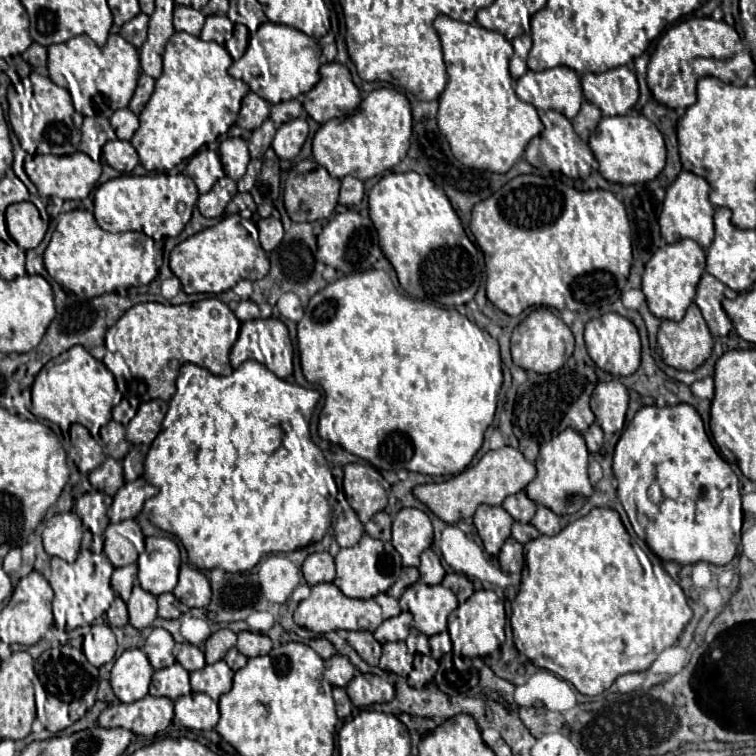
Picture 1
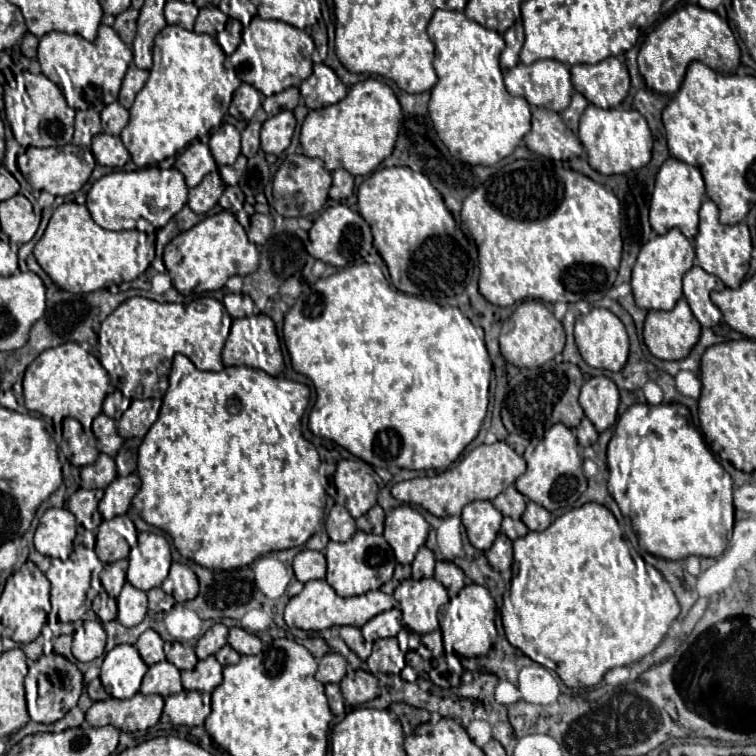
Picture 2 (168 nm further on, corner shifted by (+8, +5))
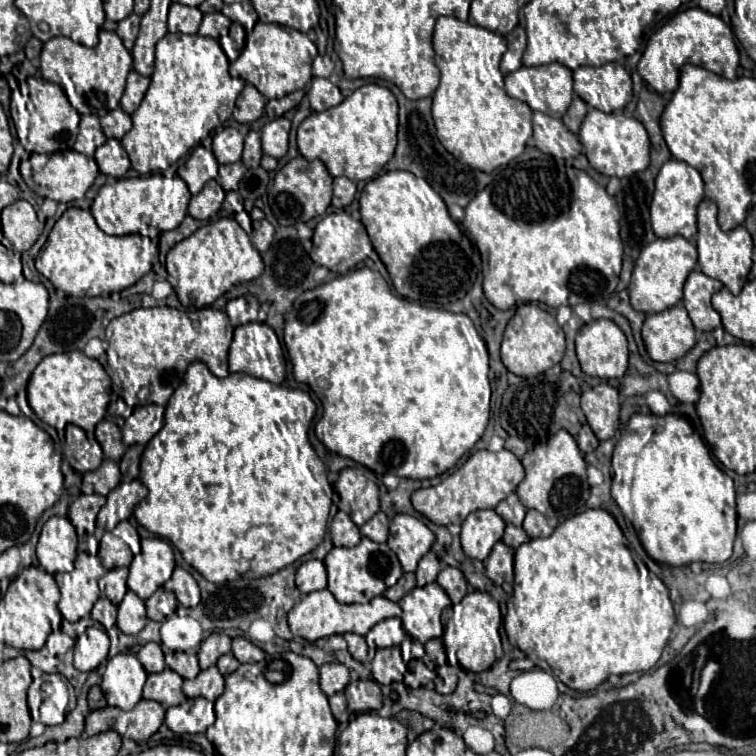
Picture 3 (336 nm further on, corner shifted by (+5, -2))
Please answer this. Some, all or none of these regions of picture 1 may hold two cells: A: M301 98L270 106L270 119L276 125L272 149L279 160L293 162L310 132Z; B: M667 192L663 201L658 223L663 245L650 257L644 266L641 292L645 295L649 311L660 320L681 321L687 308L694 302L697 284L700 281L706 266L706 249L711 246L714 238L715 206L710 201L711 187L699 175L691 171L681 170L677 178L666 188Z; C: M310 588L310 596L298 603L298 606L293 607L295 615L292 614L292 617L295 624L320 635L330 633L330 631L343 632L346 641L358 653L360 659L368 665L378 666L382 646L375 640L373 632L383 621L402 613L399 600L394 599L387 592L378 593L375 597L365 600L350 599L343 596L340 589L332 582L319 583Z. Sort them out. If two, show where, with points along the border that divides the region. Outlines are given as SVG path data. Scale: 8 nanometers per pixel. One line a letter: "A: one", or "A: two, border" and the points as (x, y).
A: two, border (302, 116), (286, 120), (276, 128)
B: two, border (663, 243), (671, 243), (680, 238), (690, 238), (705, 250)
C: two, border (372, 632), (369, 630), (349, 630), (344, 633)

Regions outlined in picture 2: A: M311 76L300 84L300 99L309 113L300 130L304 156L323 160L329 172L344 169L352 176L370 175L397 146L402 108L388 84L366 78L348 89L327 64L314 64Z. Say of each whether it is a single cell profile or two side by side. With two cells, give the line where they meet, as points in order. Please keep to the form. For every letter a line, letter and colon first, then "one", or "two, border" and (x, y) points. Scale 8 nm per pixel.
A: two, border (348, 89), (347, 93), (335, 103), (309, 111)

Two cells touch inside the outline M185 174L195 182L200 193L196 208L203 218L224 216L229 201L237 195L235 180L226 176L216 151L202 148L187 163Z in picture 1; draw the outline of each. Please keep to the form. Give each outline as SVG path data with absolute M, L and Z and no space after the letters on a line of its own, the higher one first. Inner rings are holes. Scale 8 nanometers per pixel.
M206 147L191 156L186 166L185 174L195 182L200 194L207 193L215 182L226 177L218 152Z
M228 176L222 177L210 191L199 195L196 208L203 218L220 218L224 216L225 208L237 192L235 180Z

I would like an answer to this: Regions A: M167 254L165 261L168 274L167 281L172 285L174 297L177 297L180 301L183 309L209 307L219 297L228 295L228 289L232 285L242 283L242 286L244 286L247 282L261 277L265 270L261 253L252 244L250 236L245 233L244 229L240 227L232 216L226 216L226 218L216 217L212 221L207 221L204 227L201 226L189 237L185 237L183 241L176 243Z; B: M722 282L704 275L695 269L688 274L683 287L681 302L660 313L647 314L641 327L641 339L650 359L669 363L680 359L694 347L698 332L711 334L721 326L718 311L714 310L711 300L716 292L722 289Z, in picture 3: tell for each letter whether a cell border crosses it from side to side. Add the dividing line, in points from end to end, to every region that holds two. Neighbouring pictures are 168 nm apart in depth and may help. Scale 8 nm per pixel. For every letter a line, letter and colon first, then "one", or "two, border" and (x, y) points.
A: one
B: two, border (681, 302), (690, 317), (698, 331)

